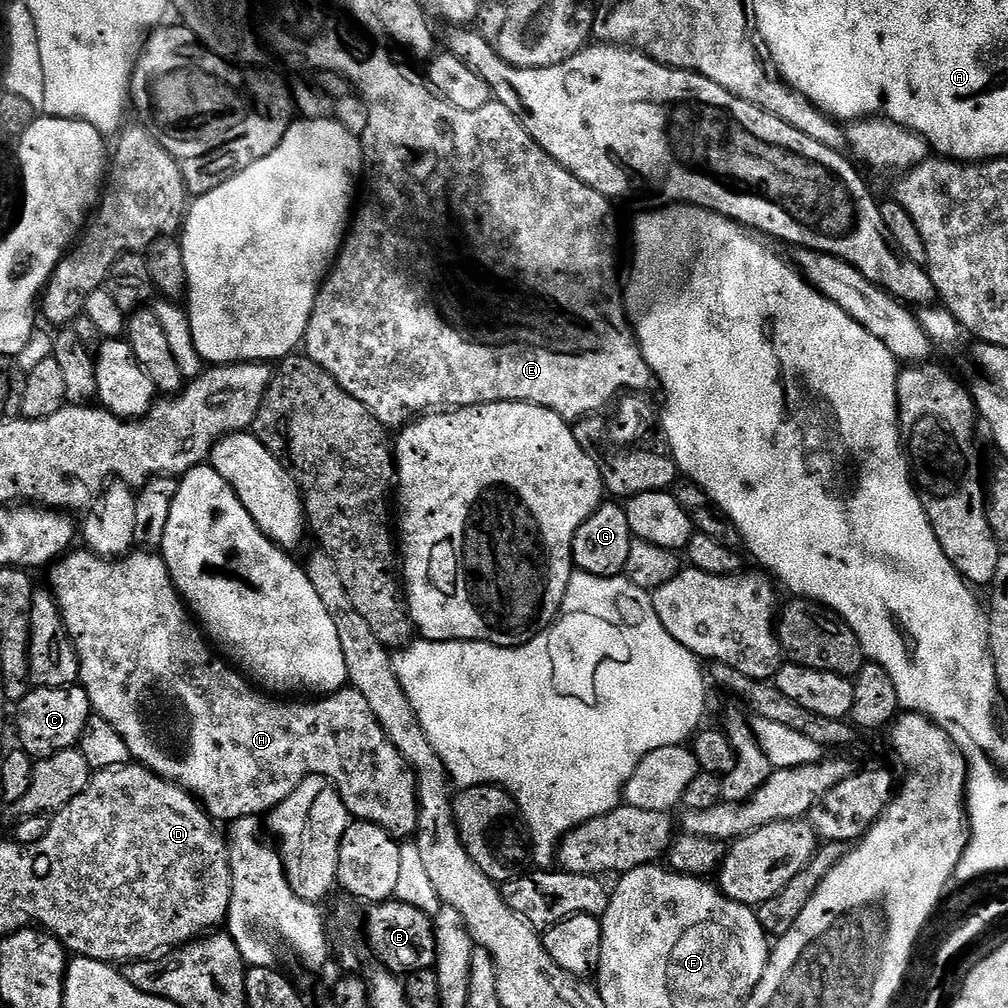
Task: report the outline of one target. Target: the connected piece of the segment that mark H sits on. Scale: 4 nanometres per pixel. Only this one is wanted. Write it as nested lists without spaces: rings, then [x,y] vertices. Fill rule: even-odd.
[[[87,550],[76,551],[69,551],[67,555],[51,565],[52,573],[48,576],[49,582],[52,583],[50,591],[58,602],[68,636],[76,648],[80,663],[79,687],[86,690],[92,703],[93,713],[106,718],[106,722],[110,722],[110,726],[114,726],[114,730],[122,734],[122,742],[130,746],[130,754],[135,763],[191,794],[216,822],[221,822],[220,820],[231,822],[247,816],[263,817],[279,806],[294,791],[299,781],[305,780],[308,776],[324,776],[332,781],[338,794],[344,799],[349,817],[382,826],[397,838],[408,838],[415,833],[416,775],[413,774],[412,767],[398,754],[390,738],[386,738],[378,718],[374,718],[370,706],[366,706],[366,698],[362,698],[355,688],[345,686],[339,692],[333,692],[323,698],[308,698],[312,700],[306,701],[305,704],[291,704],[288,700],[271,700],[268,697],[271,695],[257,690],[247,679],[244,681],[234,669],[227,668],[220,660],[212,660],[212,652],[208,649],[209,641],[205,633],[194,623],[189,609],[182,603],[176,588],[173,587],[163,556],[152,550],[133,550],[123,558],[105,558],[95,556]]]

